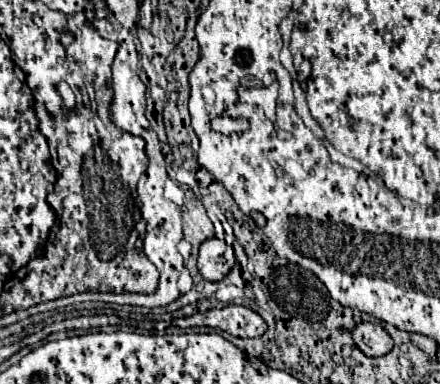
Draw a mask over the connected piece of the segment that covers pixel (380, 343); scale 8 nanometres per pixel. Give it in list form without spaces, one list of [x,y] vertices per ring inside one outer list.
[[[362,322],[352,330],[352,338],[366,356],[386,356],[394,348],[390,334],[380,324]]]

